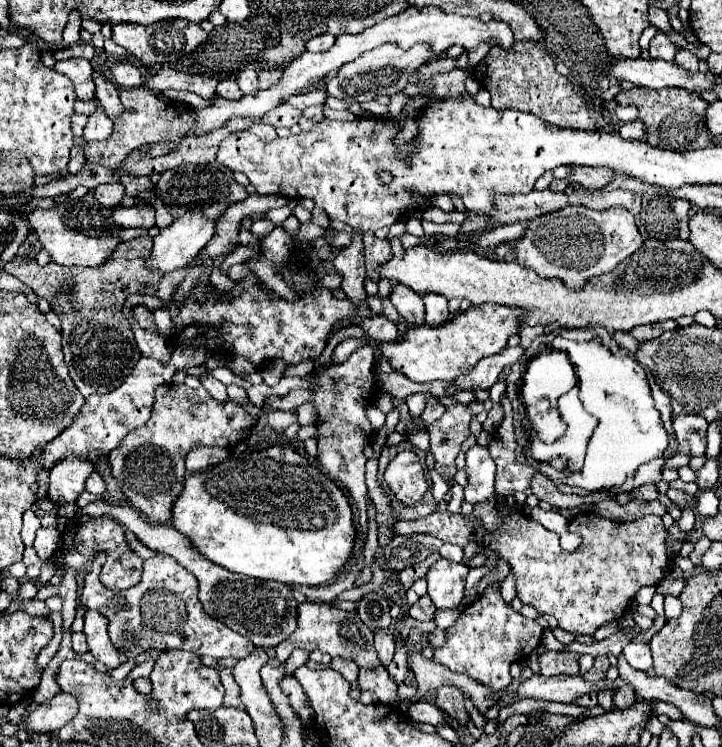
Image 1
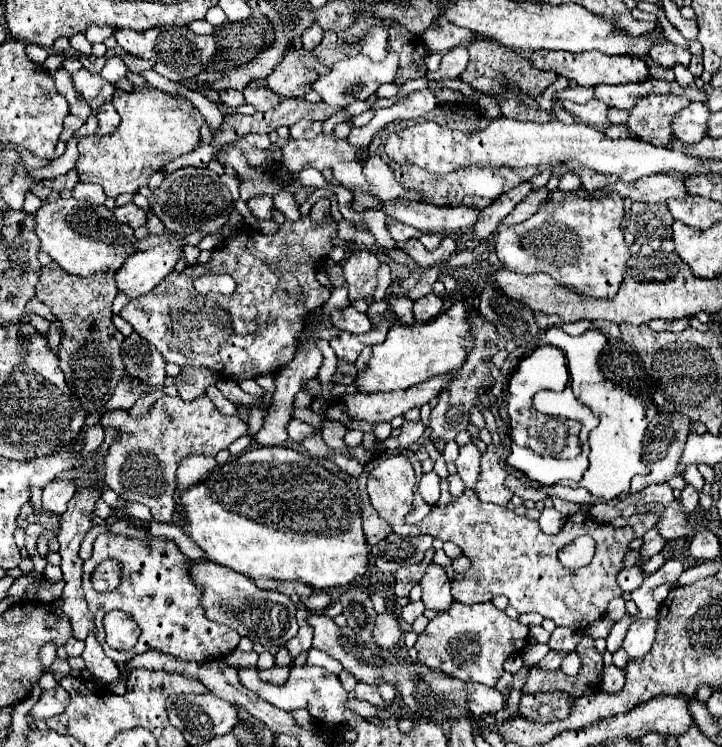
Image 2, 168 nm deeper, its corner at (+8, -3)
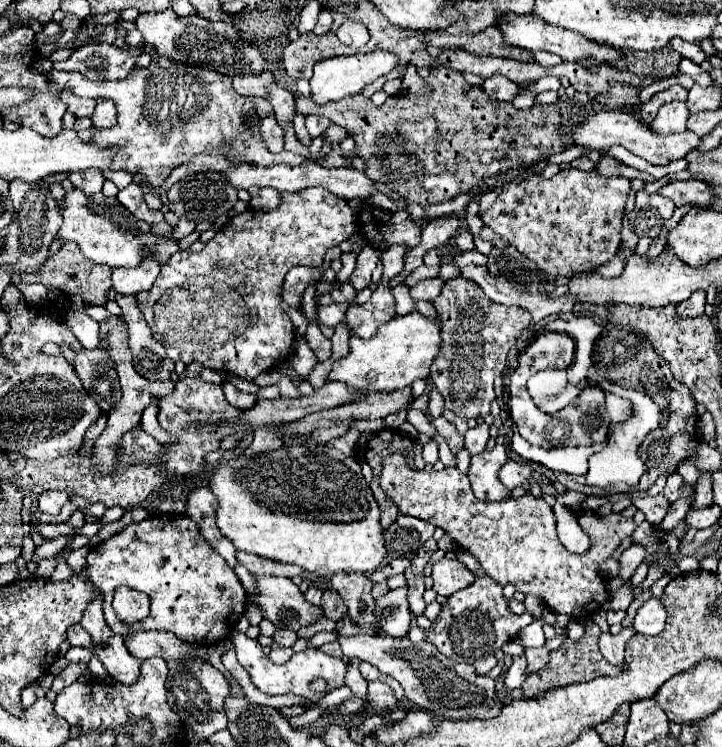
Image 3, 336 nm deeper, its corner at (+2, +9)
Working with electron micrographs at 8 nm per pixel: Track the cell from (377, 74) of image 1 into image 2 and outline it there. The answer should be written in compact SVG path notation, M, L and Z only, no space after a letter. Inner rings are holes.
M389 52L389 56L383 62L373 62L367 56L353 56L353 58L345 58L339 60L331 66L331 72L327 76L321 76L315 84L313 90L323 98L323 102L331 104L331 106L339 106L345 108L355 100L367 100L371 94L377 92L377 88L381 84L393 82L395 74L399 68L399 56L395 52Z

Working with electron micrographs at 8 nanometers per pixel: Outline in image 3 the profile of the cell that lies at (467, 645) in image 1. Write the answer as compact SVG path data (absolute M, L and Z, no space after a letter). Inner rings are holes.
M487 576L477 578L475 584L471 584L469 588L449 596L447 604L443 604L439 618L433 622L431 630L427 630L427 640L433 642L439 652L445 654L449 660L455 660L457 664L467 662L475 666L479 674L485 674L497 664L495 652L501 650L505 642L513 640L519 630L535 620L529 612L521 616L513 614L507 604L509 600L501 594L501 586L495 584L495 580Z

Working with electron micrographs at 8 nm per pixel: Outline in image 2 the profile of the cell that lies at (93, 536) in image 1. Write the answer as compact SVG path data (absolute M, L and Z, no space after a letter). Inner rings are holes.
M109 558L99 564L92 573L92 585L99 592L111 592L121 584L121 566L117 560Z

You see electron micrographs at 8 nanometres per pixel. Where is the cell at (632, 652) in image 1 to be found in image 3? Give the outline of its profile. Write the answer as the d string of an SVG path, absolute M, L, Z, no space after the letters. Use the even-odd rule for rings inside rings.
M651 596L651 598L637 610L637 616L635 616L633 626L637 628L637 632L655 636L655 634L659 634L659 632L665 628L665 618L667 618L665 606L661 604L659 598Z

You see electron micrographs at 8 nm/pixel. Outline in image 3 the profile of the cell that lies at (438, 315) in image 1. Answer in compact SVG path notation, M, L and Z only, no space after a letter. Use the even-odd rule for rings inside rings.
M429 278L429 280L421 280L411 288L411 298L413 300L425 300L425 302L433 302L439 292L443 288L443 280L441 278Z

